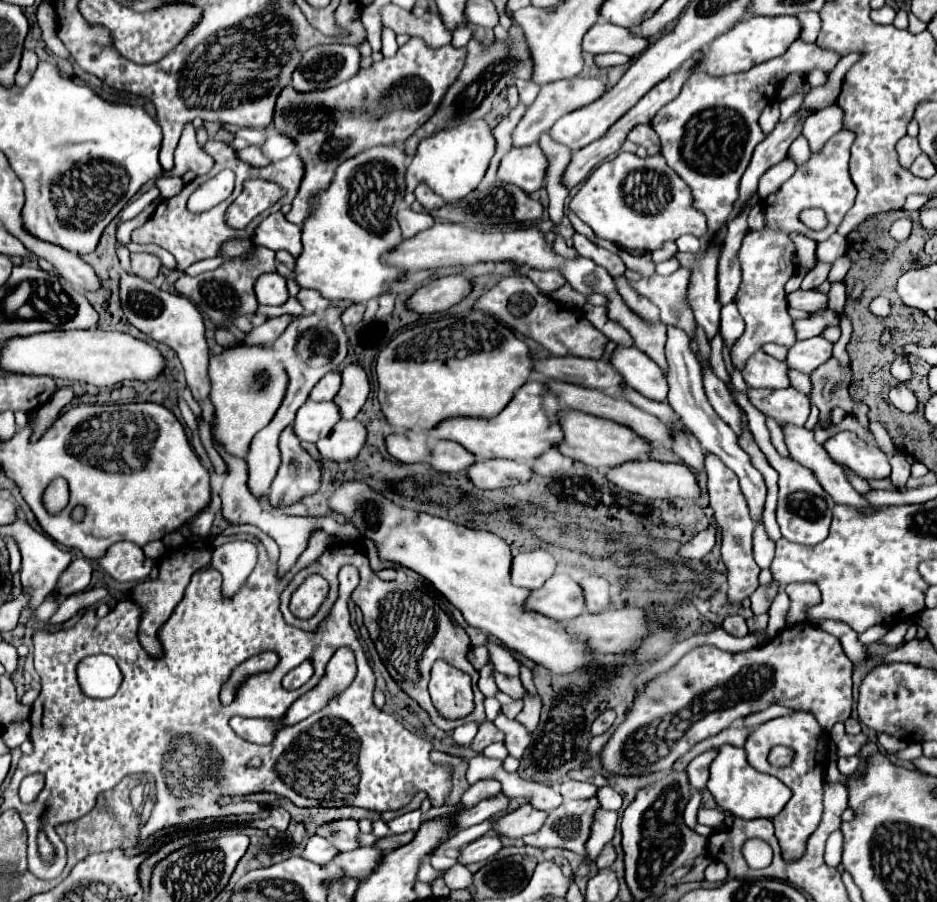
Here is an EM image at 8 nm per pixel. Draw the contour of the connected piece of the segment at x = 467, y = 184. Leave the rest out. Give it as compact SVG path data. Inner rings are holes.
M484 118L476 122L462 122L452 130L442 130L420 142L418 152L406 172L406 190L412 192L420 182L426 182L446 202L460 200L478 188L488 170L490 158L494 156L494 150L496 140Z

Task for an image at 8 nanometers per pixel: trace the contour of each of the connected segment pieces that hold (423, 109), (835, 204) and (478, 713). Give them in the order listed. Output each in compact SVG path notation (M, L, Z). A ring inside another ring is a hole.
M410 38L408 44L404 44L394 58L384 58L382 62L374 62L370 68L362 68L354 78L348 82L342 82L336 88L324 90L324 92L308 92L300 94L292 86L284 88L276 102L276 114L274 114L274 128L278 132L290 134L298 142L298 150L302 152L302 160L306 164L306 174L300 186L298 196L292 202L290 214L286 218L294 224L302 224L304 218L308 218L310 210L310 198L316 196L320 190L328 190L328 182L332 182L332 174L336 172L336 166L340 162L356 156L360 150L380 146L380 144L398 144L410 138L416 128L420 128L432 114L442 96L446 94L448 86L458 78L462 66L466 60L466 48L454 48L444 46L438 50L428 48L420 38Z
M840 130L834 134L820 152L814 152L808 162L804 162L796 174L776 190L776 194L770 194L764 198L762 208L764 208L764 230L758 232L748 232L742 248L738 252L740 264L742 264L742 284L736 294L736 306L746 322L744 334L738 338L738 342L732 348L732 360L738 370L744 368L746 360L760 350L764 342L776 342L786 348L796 344L796 332L794 332L794 320L788 314L788 302L784 294L784 284L794 276L796 266L794 266L794 252L796 246L792 240L788 240L790 232L804 234L812 238L814 242L824 242L828 240L836 228L840 226L844 214L852 208L854 198L856 198L856 186L850 180L848 174L848 158L850 158L850 146L854 142L854 132L852 130ZM804 208L824 208L830 224L824 232L812 232L808 230L800 220L798 214Z
M336 542L332 546L328 546L320 558L316 560L312 565L302 568L291 582L286 586L280 596L280 610L283 614L285 621L292 626L302 628L303 630L314 631L316 626L326 618L326 614L330 612L332 606L328 604L322 604L320 610L316 614L308 619L302 620L294 616L294 614L288 608L288 602L291 598L291 587L298 587L306 576L312 574L320 574L327 580L329 586L338 586L338 572L344 564L352 564L358 568L360 572L360 584L356 586L356 590L352 592L352 600L354 604L362 610L364 614L364 626L368 628L370 632L370 638L374 640L376 644L376 650L382 658L382 662L388 666L390 674L402 684L404 692L410 694L432 718L432 722L442 728L442 730L454 730L456 726L460 726L464 720L474 720L474 722L482 722L486 720L484 716L484 696L482 692L478 690L476 682L478 682L478 672L474 670L474 666L468 662L468 650L472 648L470 646L470 638L468 634L464 632L462 626L458 626L456 622L452 622L452 618L440 608L440 604L428 594L428 592L420 592L418 586L414 582L386 582L386 580L380 580L372 568L370 568L370 562L368 558L350 542ZM438 658L444 658L446 662L450 662L452 666L472 674L472 689L474 693L474 711L464 719L461 720L444 720L442 714L432 706L432 700L430 700L430 694L428 694L428 680L430 680L430 668L432 664L438 660Z

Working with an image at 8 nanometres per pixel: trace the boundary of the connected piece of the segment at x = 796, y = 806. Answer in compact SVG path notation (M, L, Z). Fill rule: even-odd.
M792 712L788 716L772 718L760 726L756 726L748 740L746 740L746 756L748 762L764 774L776 776L792 790L792 800L784 806L784 810L772 818L776 828L776 838L780 842L780 850L784 860L800 860L806 850L806 842L812 832L818 828L822 820L822 784L824 784L824 770L828 760L828 734L820 728L816 718L808 712ZM774 746L788 746L794 750L794 762L788 766L772 766L768 762L768 754Z

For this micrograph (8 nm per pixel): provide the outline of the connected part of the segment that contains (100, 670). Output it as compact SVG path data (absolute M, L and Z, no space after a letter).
M88 656L78 664L80 688L90 698L110 698L122 682L122 674L110 656Z

